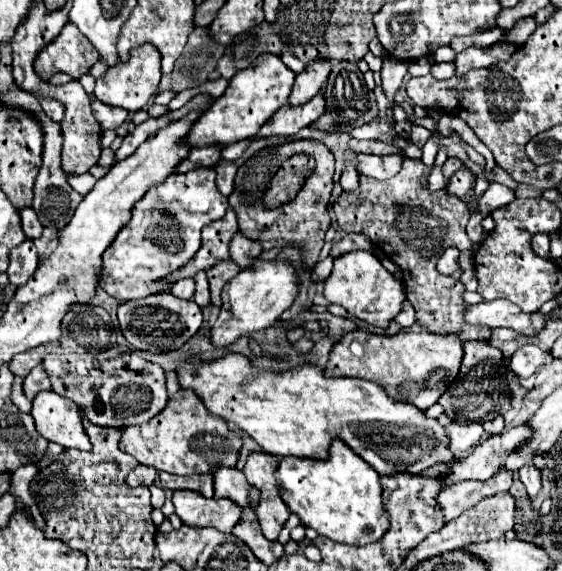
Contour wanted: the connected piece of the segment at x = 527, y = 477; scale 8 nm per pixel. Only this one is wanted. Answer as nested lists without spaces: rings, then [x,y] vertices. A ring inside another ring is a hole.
[[[528,463],[520,469],[520,481],[524,483],[524,487],[528,489],[528,495],[534,497],[540,489],[542,489],[542,481],[540,481],[540,471],[534,467],[534,463]]]

